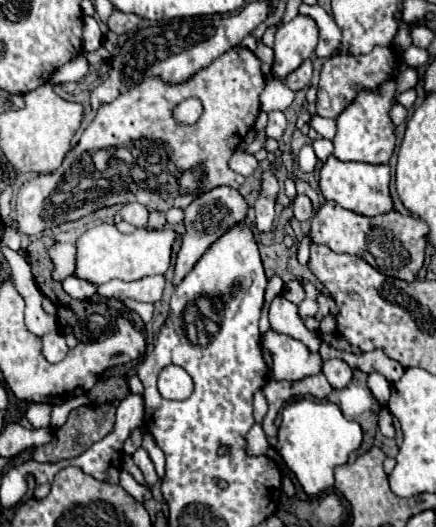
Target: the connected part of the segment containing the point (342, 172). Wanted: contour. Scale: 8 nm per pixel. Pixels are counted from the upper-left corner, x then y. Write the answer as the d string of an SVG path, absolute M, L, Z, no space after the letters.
M328 158L320 170L320 192L326 200L334 200L342 208L362 216L378 216L394 210L390 196L390 166L386 164L374 166L360 162L338 162L336 158Z

